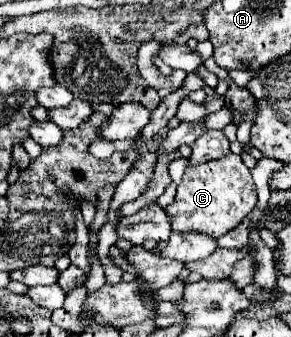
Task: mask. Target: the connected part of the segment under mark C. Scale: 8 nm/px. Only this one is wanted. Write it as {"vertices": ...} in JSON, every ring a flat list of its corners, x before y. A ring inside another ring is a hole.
{"vertices":[[226,155,216,161,188,165,178,185,176,199,166,213,172,217,172,231,204,231,212,237,222,237,232,231,256,207,250,169,240,155]]}

